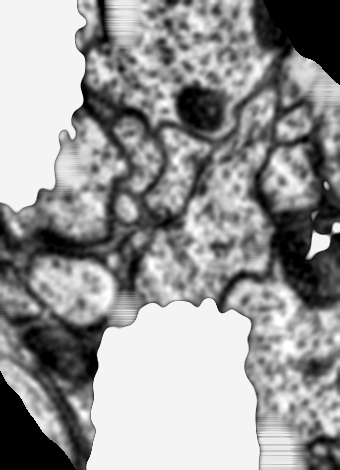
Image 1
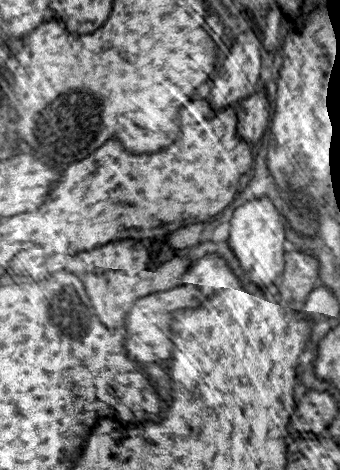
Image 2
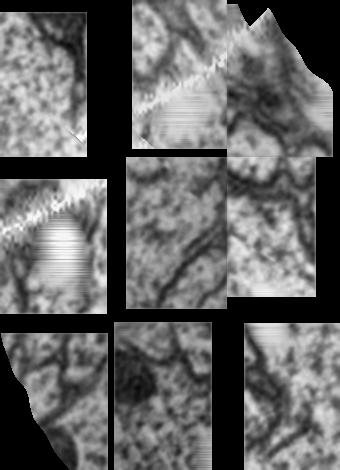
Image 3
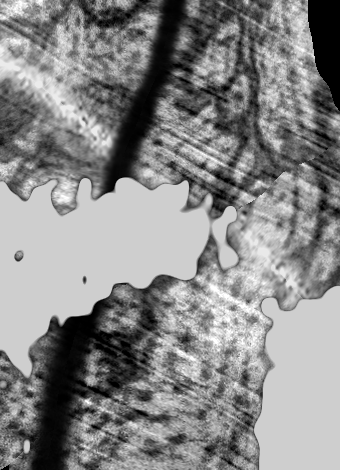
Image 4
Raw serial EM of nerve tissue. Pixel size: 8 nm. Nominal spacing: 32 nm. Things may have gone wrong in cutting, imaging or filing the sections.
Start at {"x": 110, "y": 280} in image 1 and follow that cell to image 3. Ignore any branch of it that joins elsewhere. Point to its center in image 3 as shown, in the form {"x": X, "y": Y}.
{"x": 253, "y": 156}

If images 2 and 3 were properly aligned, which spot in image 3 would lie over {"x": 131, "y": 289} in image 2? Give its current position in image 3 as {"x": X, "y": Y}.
{"x": 189, "y": 302}

